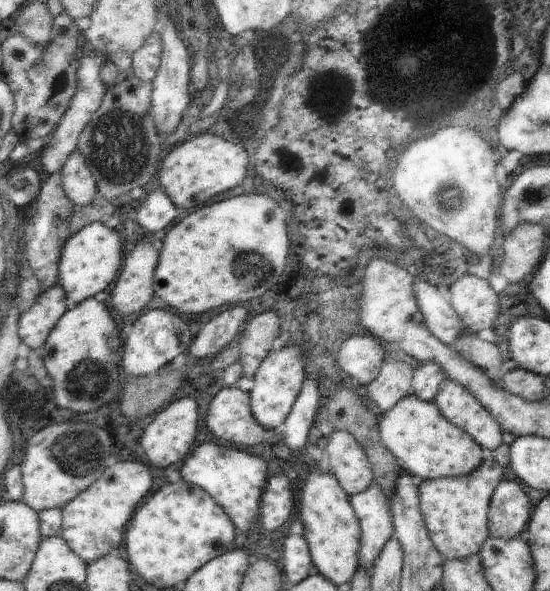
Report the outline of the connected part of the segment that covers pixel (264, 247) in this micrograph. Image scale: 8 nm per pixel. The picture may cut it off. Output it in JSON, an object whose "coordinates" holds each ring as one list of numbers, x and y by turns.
{"coordinates":[[239,195,200,208,171,227,154,271,154,293,183,313,203,313,223,305,245,305,269,291,287,265,285,213,265,195]]}

